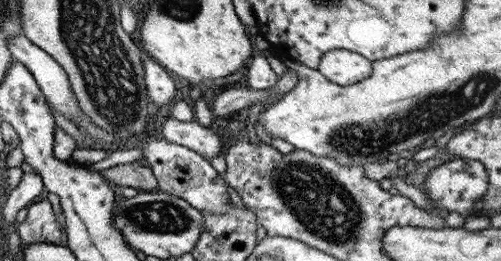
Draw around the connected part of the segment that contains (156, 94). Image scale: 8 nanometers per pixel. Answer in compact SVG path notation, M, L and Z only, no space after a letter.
M142 54L142 66L144 85L149 101L157 105L158 108L165 106L167 102L171 102L171 99L175 96L176 88L168 75L168 71L145 54Z

